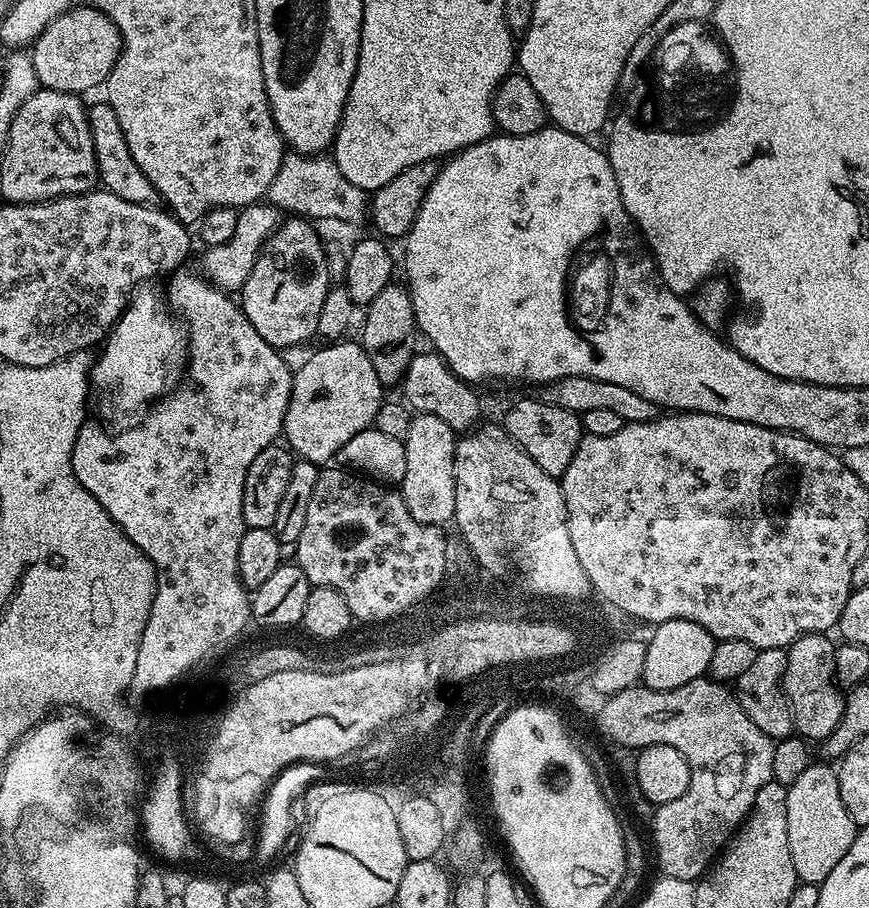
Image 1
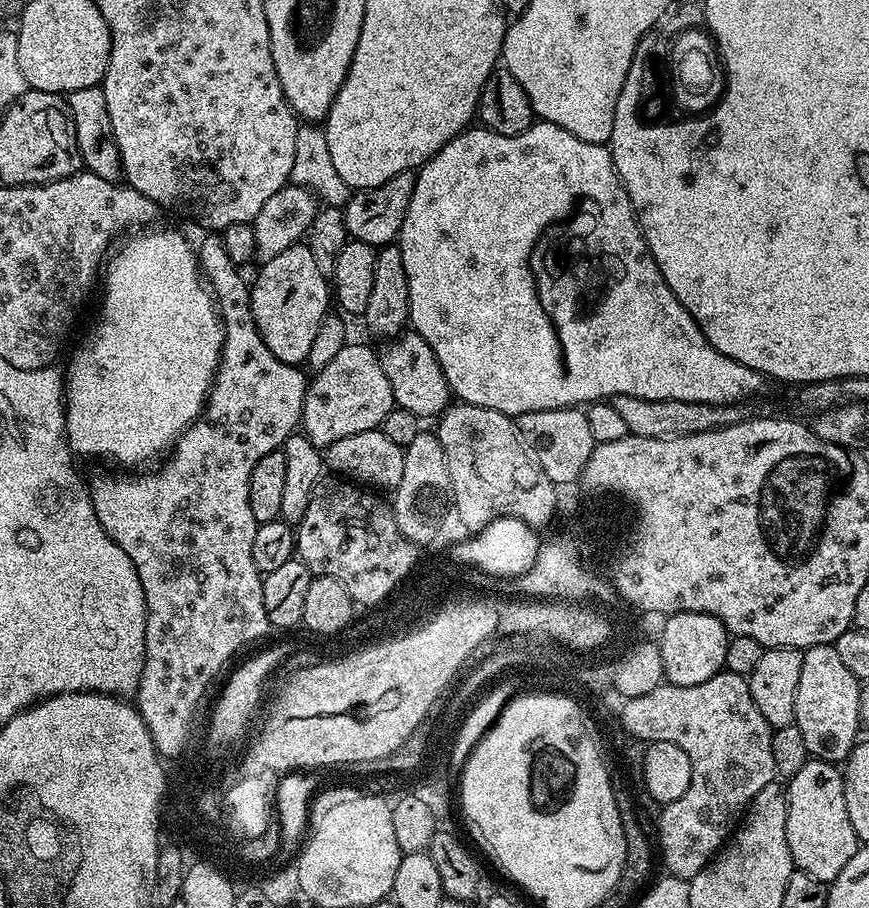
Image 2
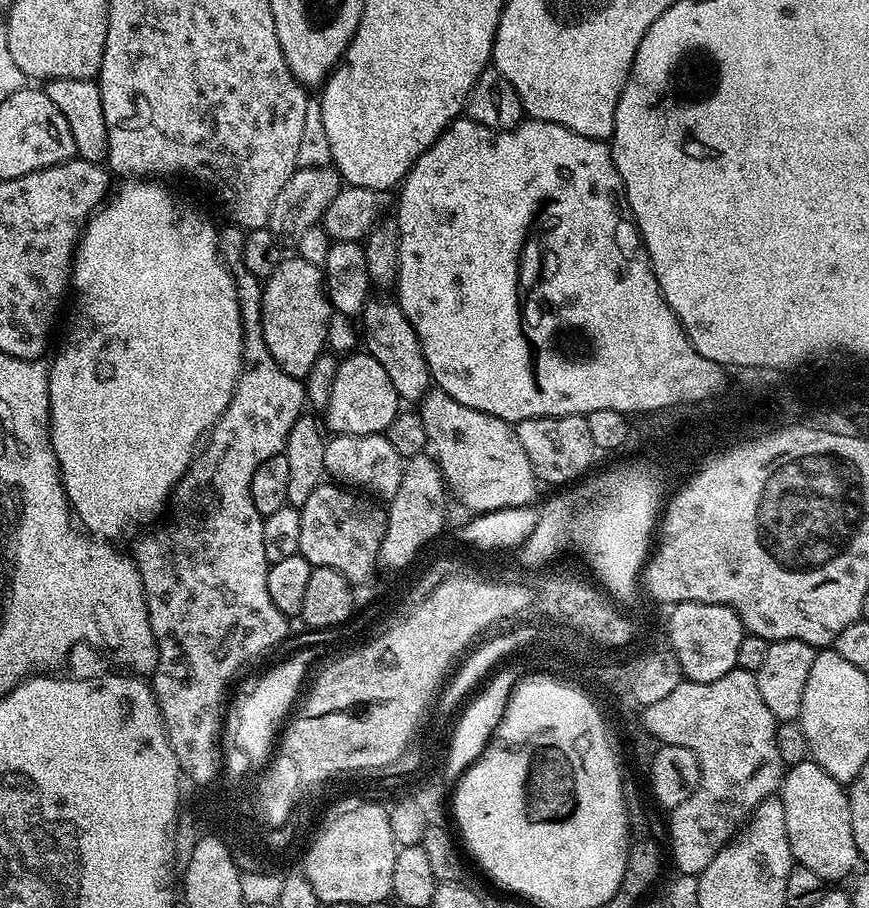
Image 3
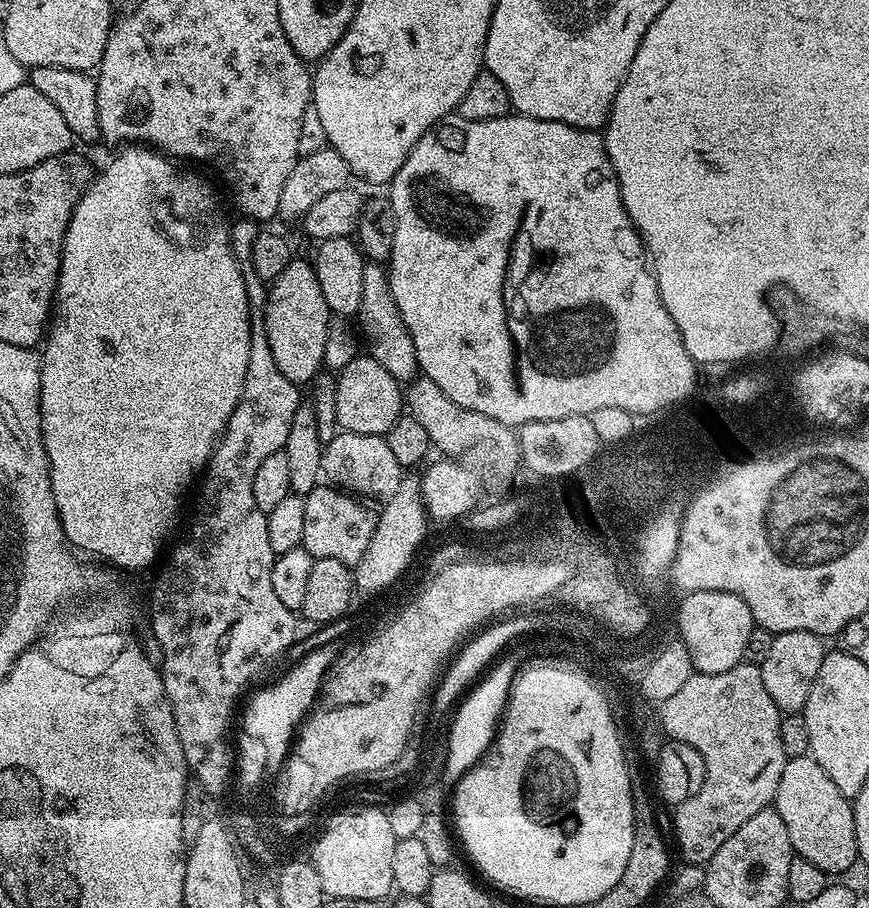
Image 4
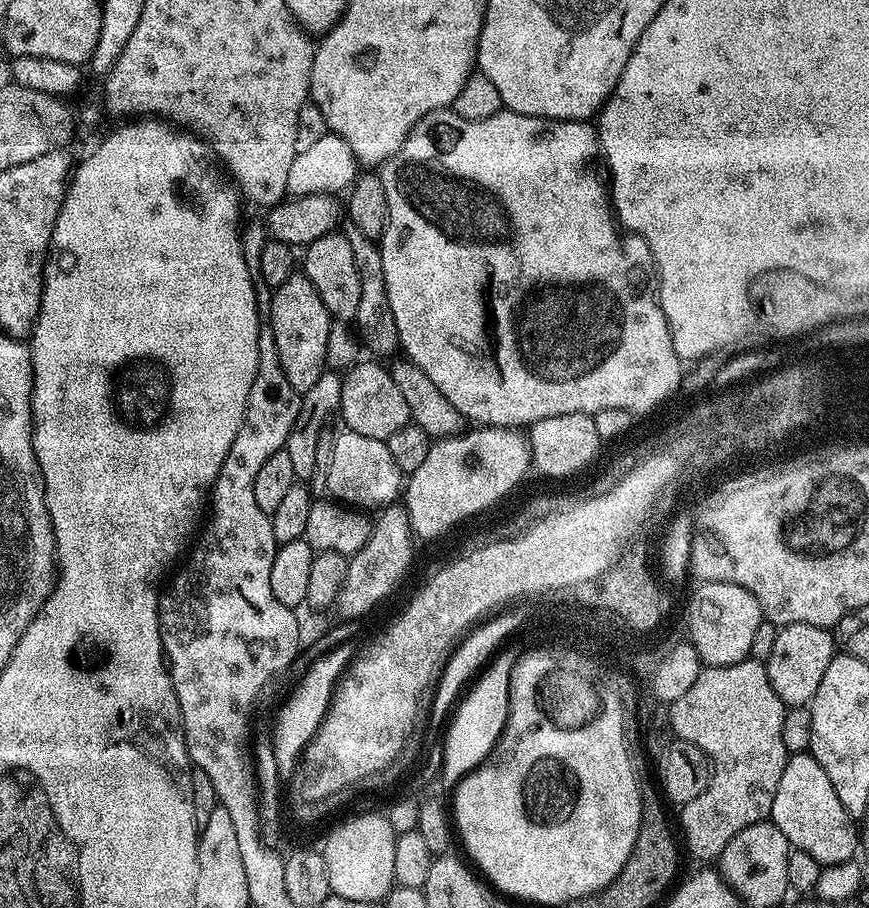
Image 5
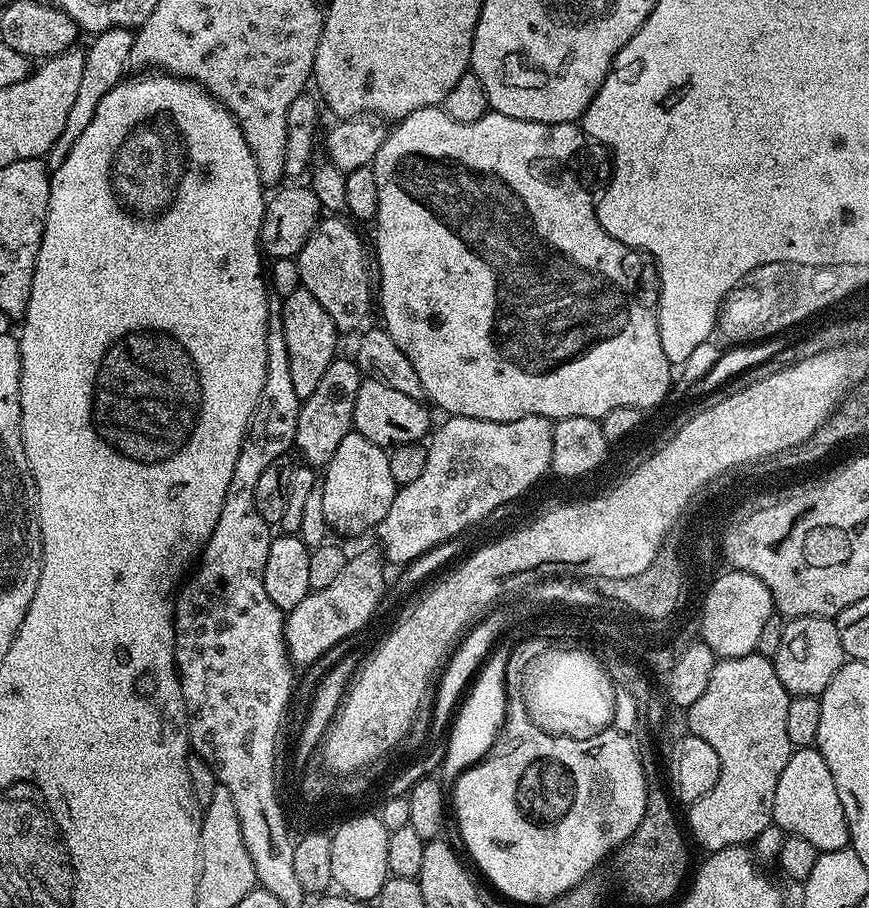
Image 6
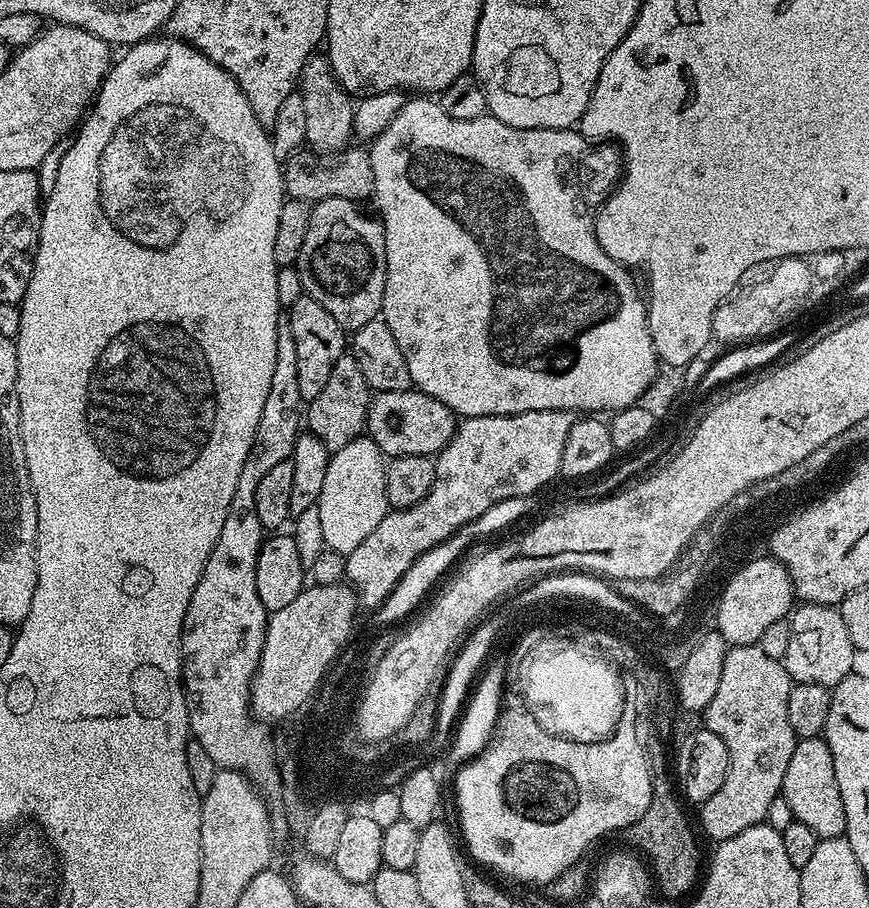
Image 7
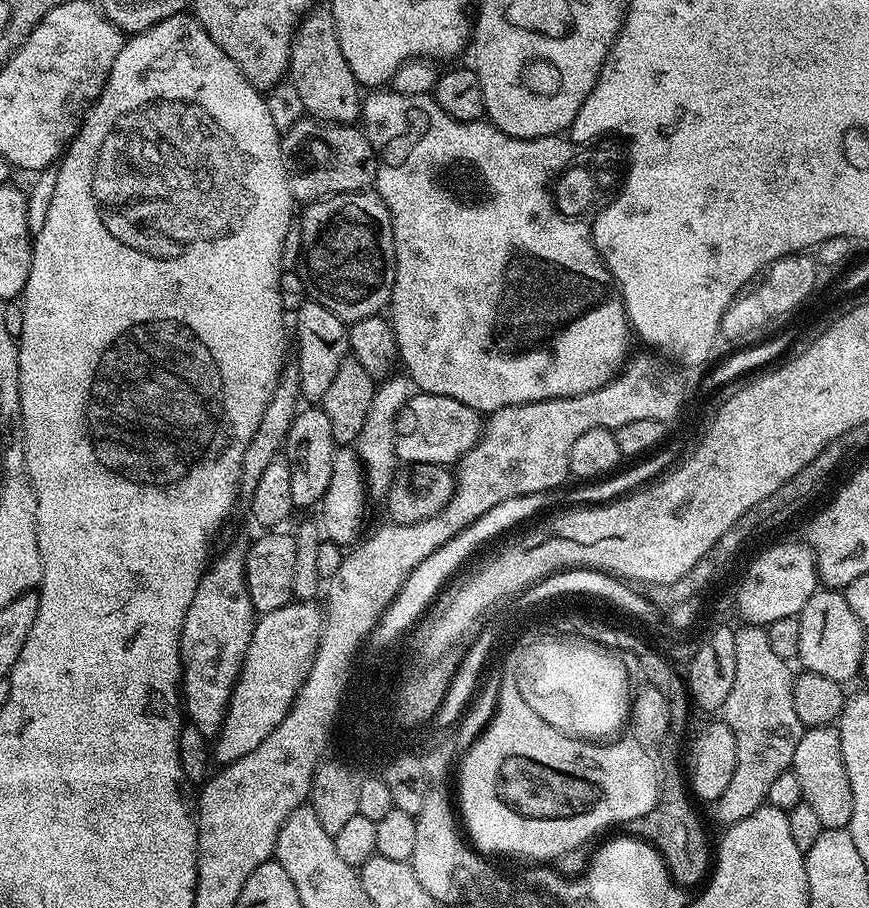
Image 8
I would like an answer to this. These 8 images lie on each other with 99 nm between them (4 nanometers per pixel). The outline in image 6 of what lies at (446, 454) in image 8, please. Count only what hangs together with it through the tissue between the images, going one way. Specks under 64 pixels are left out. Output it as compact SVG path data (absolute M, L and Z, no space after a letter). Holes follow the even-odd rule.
M364 378L358 386L358 398L354 400L352 426L363 438L385 450L391 450L398 444L418 444L433 427L427 407L427 403L410 398L410 394L402 394L402 390L394 390L379 378Z

